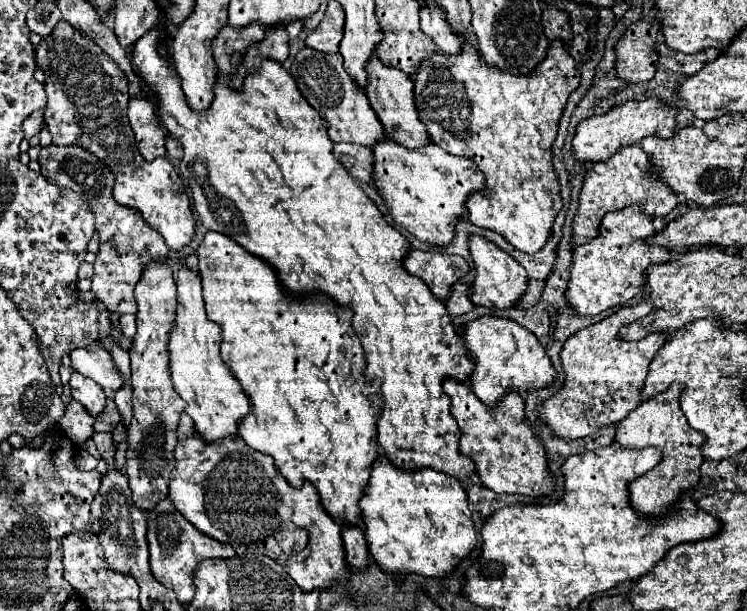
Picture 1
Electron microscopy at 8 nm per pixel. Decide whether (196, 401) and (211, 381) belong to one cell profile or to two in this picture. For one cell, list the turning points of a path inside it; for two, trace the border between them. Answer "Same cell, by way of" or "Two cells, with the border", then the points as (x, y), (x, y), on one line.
Same cell, by way of (199, 388)

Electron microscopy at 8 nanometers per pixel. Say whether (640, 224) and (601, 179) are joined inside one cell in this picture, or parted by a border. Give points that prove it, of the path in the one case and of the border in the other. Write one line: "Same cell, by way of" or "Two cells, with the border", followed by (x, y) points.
Two cells, with the border (574, 247), (587, 244), (595, 236), (598, 236), (601, 220), (609, 212), (638, 205), (652, 219)

